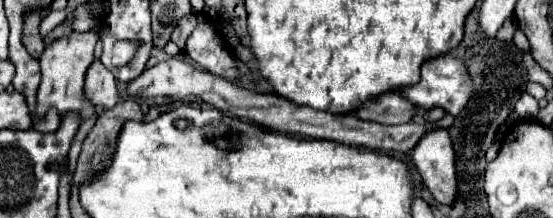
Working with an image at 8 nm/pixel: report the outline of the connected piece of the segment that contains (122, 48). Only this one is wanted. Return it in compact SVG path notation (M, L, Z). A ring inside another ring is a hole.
M117 41L114 44L112 63L114 66L124 66L132 60L132 56L136 54L138 44L130 41Z

